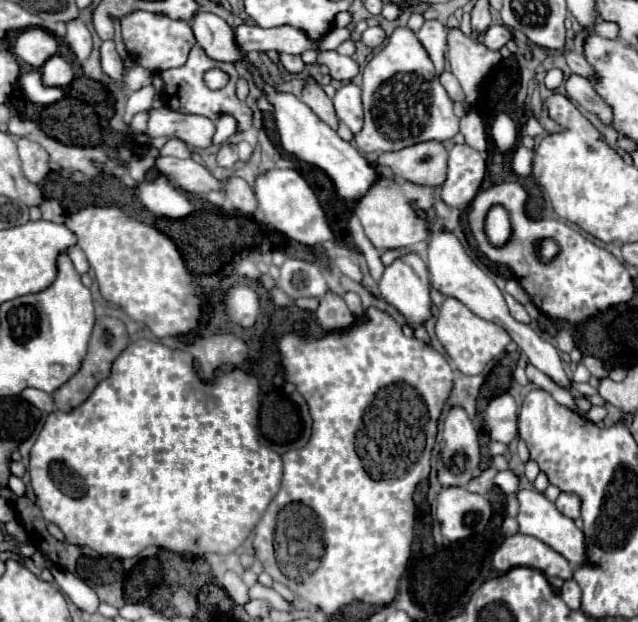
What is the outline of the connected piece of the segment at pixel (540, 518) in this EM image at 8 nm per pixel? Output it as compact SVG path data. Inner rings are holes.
M520 489L516 493L516 499L520 503L520 511L518 511L518 525L520 525L520 533L522 535L532 535L540 541L544 541L548 547L552 547L554 551L558 551L560 555L564 555L572 567L580 567L584 563L588 563L586 559L586 549L584 549L584 535L580 529L576 529L574 521L564 517L554 503L550 503L542 493L534 491L534 489Z

